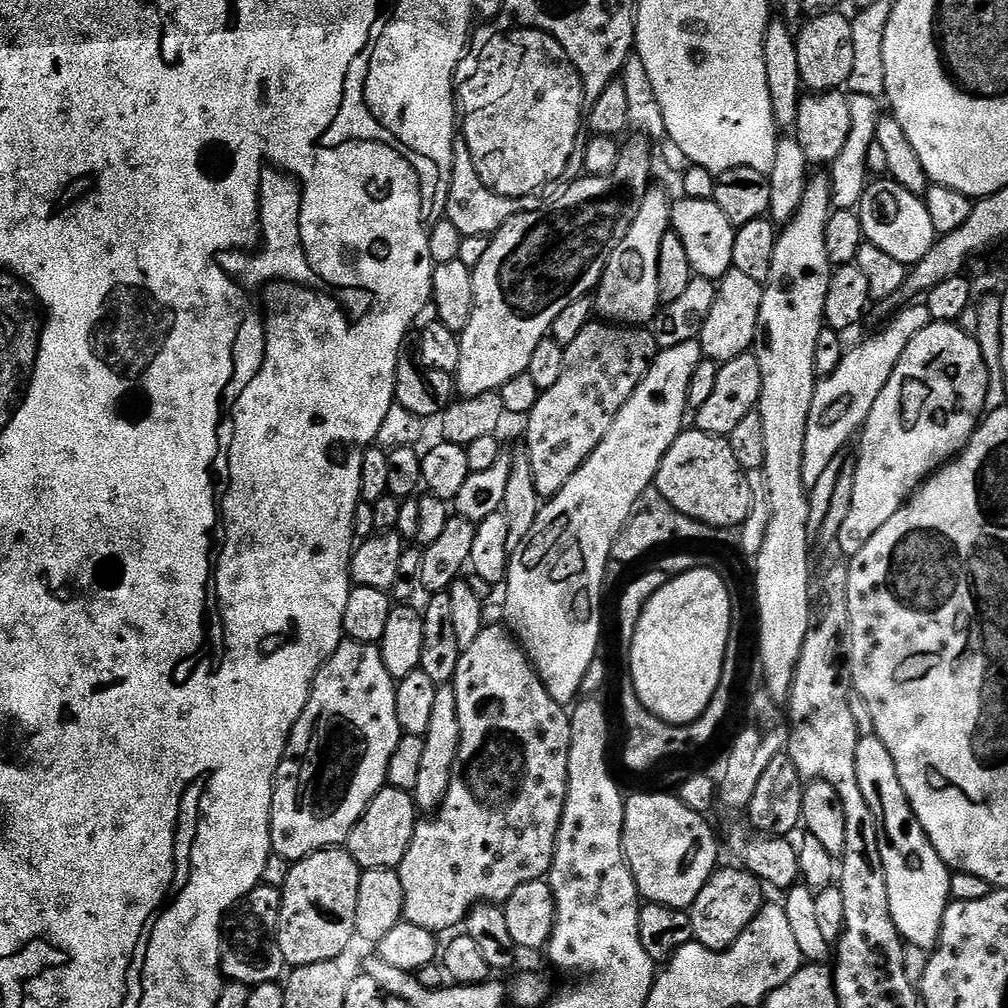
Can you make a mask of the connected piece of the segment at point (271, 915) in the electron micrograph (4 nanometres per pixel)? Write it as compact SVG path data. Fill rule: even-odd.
M261 883L260 887L255 888L235 909L227 925L226 947L222 952L222 972L227 979L229 976L230 979L237 980L232 981L237 985L275 984L285 975L284 955L276 940L280 927L280 894L281 889Z

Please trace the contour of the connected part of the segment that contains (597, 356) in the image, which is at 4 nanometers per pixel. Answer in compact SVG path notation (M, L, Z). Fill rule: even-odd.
M589 322L578 338L564 348L564 373L550 390L542 392L526 417L528 423L528 452L532 455L530 469L535 477L535 487L559 490L588 460L588 455L600 445L602 438L622 406L644 380L658 355L656 340L644 326L609 326L604 322Z

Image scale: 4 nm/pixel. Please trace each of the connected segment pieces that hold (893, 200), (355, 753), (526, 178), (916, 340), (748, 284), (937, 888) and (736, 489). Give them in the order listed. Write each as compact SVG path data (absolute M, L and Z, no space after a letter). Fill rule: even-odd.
M883 178L877 184L869 183L860 200L858 215L860 230L867 243L890 254L899 264L915 266L921 264L936 245L938 233L923 199L910 190L898 186L890 178Z
M345 639L336 647L336 653L321 666L320 673L312 684L312 696L308 700L304 717L296 724L296 732L304 735L305 744L298 745L296 753L294 748L291 755L281 760L276 771L276 780L272 784L272 850L275 855L295 862L304 860L311 852L318 852L321 848L340 846L347 841L352 825L368 809L368 803L380 793L388 774L388 763L402 735L400 717L396 715L396 685L397 681L392 679L390 670L386 670L386 662L382 662L379 647L374 644L363 644L357 640Z
M516 30L520 32L508 32L505 34L505 36L500 36L497 38L497 40L492 40L488 44L488 49L485 50L484 53L480 56L480 65L476 68L476 73L473 74L472 77L469 78L468 81L465 82L463 85L462 83L459 85L458 92L459 95L462 97L462 104L464 107L464 104L466 107L468 107L468 113L463 113L462 116L462 144L464 140L464 144L466 147L468 147L468 156L470 159L472 159L472 168L474 171L476 171L475 179L479 181L483 187L487 188L489 192L493 192L495 196L505 196L506 198L510 198L511 200L524 200L525 198L529 198L528 196L532 196L535 194L536 191L539 190L539 188L544 188L547 186L547 184L552 184L555 182L556 179L559 178L560 175L563 174L564 171L568 168L568 163L572 160L572 155L576 152L576 139L580 136L580 124L582 128L582 121L585 119L586 116L586 100L584 104L584 88L586 92L586 81L583 76L580 75L580 71L576 69L575 66L570 62L570 58L566 54L566 50L562 50L562 46L560 43L554 39L552 36L548 36L544 32L537 32L535 30Z
M933 322L918 334L914 334L914 338L908 341L902 358L898 358L882 394L874 402L872 412L858 436L860 454L855 457L856 474L850 480L852 501L842 529L843 535L848 535L852 540L839 541L845 557L856 556L865 542L878 530L882 530L882 526L886 526L890 518L894 518L894 514L903 506L905 500L933 472L943 468L949 460L964 451L969 438L976 433L976 427L985 415L987 364L983 360L977 337L972 334L967 336L960 326L956 322Z
M735 270L727 272L724 277L722 277L721 280L716 284L716 297L714 298L714 306L710 306L710 314L706 318L706 322L702 326L702 330L700 331L699 337L698 337L698 345L700 344L700 348L705 357L711 361L715 362L723 362L725 360L733 360L734 358L738 358L741 356L742 353L749 351L753 346L752 343L757 343L758 340L758 329L761 327L760 322L760 307L762 306L762 294L764 293L765 285L761 283L761 281L755 280L754 278L750 278L747 276L747 274L742 274L741 272L737 272Z
M875 734L861 735L851 763L856 767L859 795L866 798L878 821L886 894L896 932L905 945L935 949L940 942L944 915L952 900L952 872L938 850L934 850L926 830L922 830L902 790L902 782L898 782L894 758L890 758L890 752Z
M685 430L662 458L654 481L655 491L661 492L682 514L711 528L739 529L750 515L754 501L752 484L736 457L737 449L728 445L723 436Z

